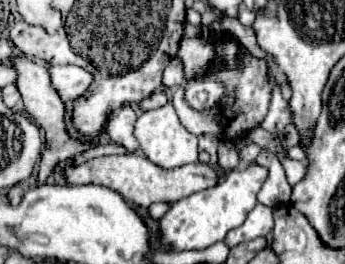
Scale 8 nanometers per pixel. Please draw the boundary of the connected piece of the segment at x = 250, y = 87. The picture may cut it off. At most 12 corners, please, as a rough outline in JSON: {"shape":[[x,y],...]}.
{"shape":[[236,40],[220,42],[216,72],[186,84],[202,110],[236,92],[220,114],[228,140],[244,138],[268,114],[272,58],[256,60]]}

